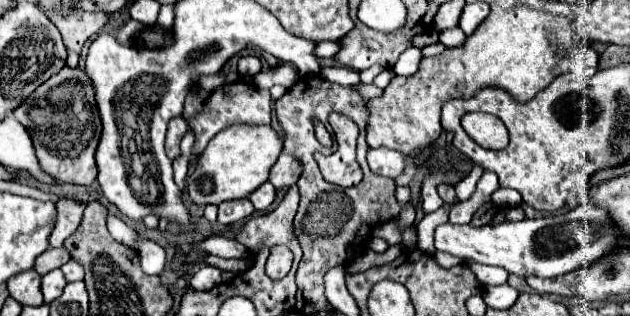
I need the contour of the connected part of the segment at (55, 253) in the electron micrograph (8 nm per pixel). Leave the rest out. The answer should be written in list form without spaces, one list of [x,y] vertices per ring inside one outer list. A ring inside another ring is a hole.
[[[63,246],[61,248],[49,248],[35,260],[35,270],[37,270],[37,274],[45,276],[47,272],[51,272],[55,268],[61,268],[69,260],[71,260],[71,254]]]

